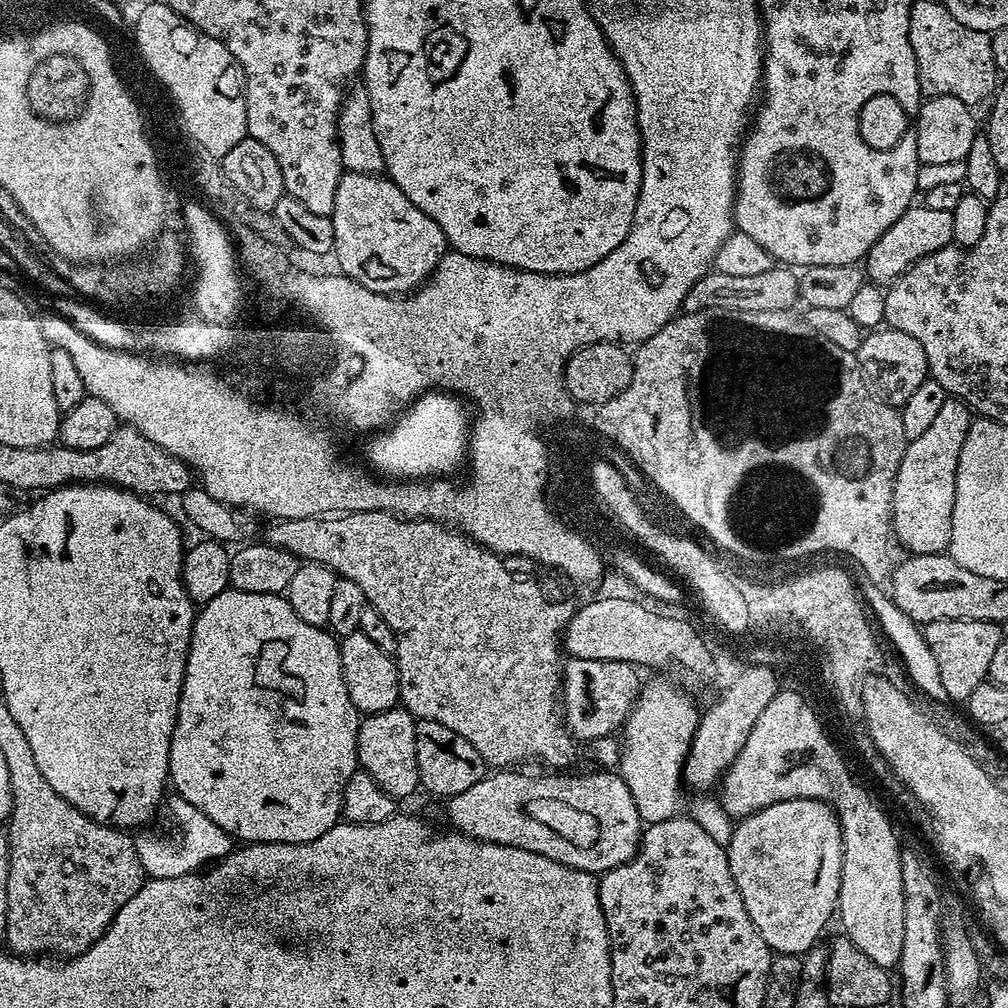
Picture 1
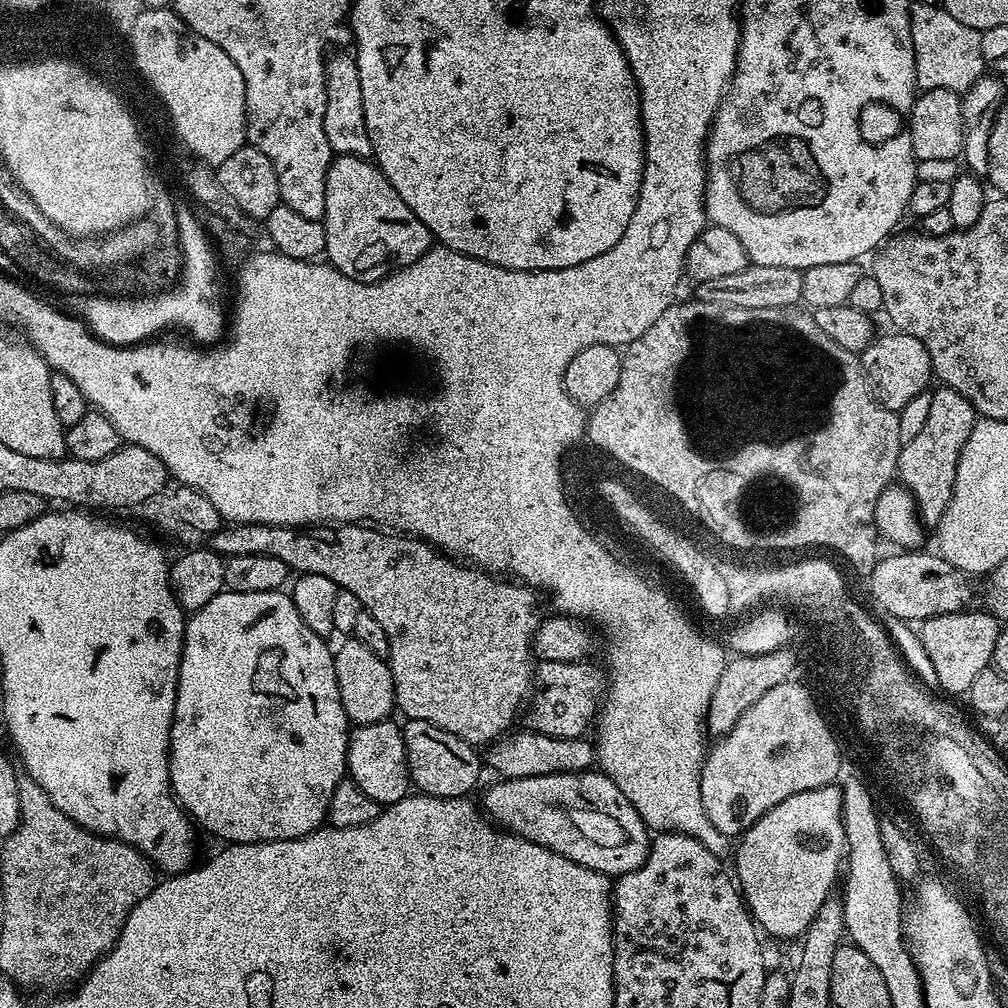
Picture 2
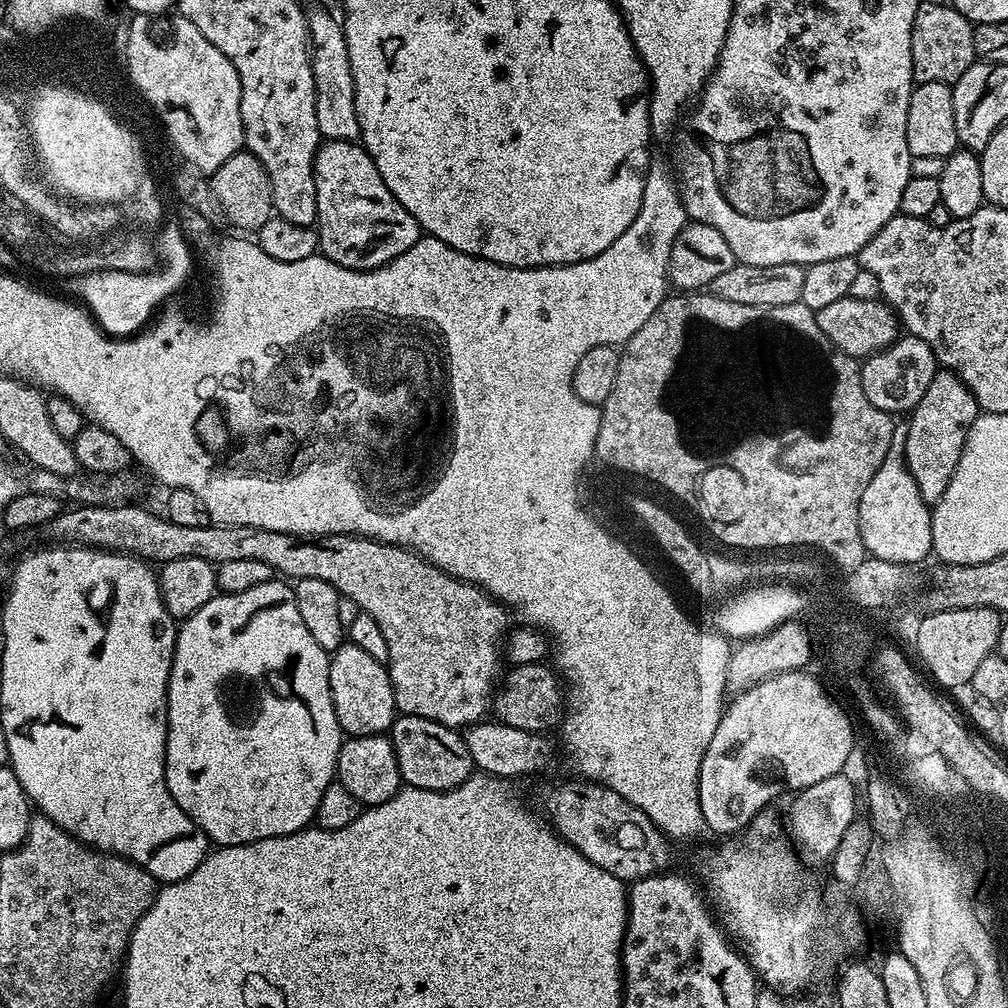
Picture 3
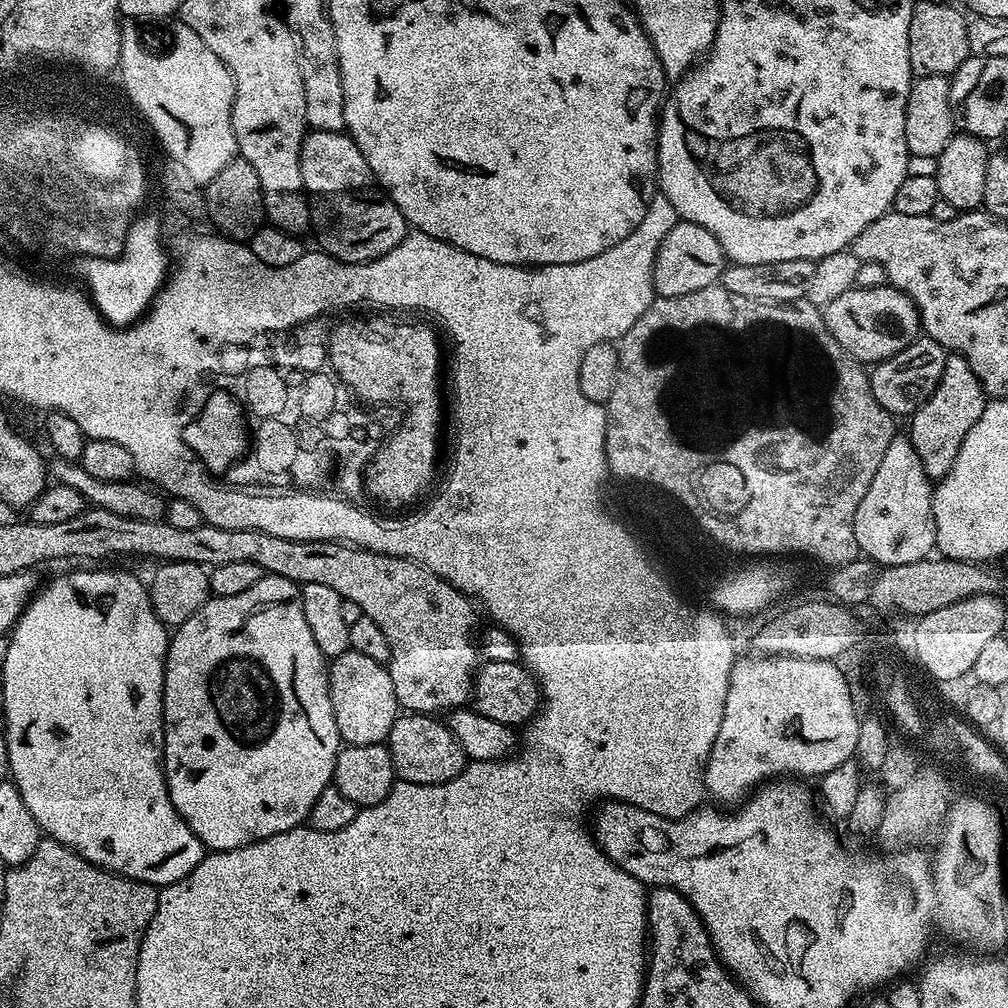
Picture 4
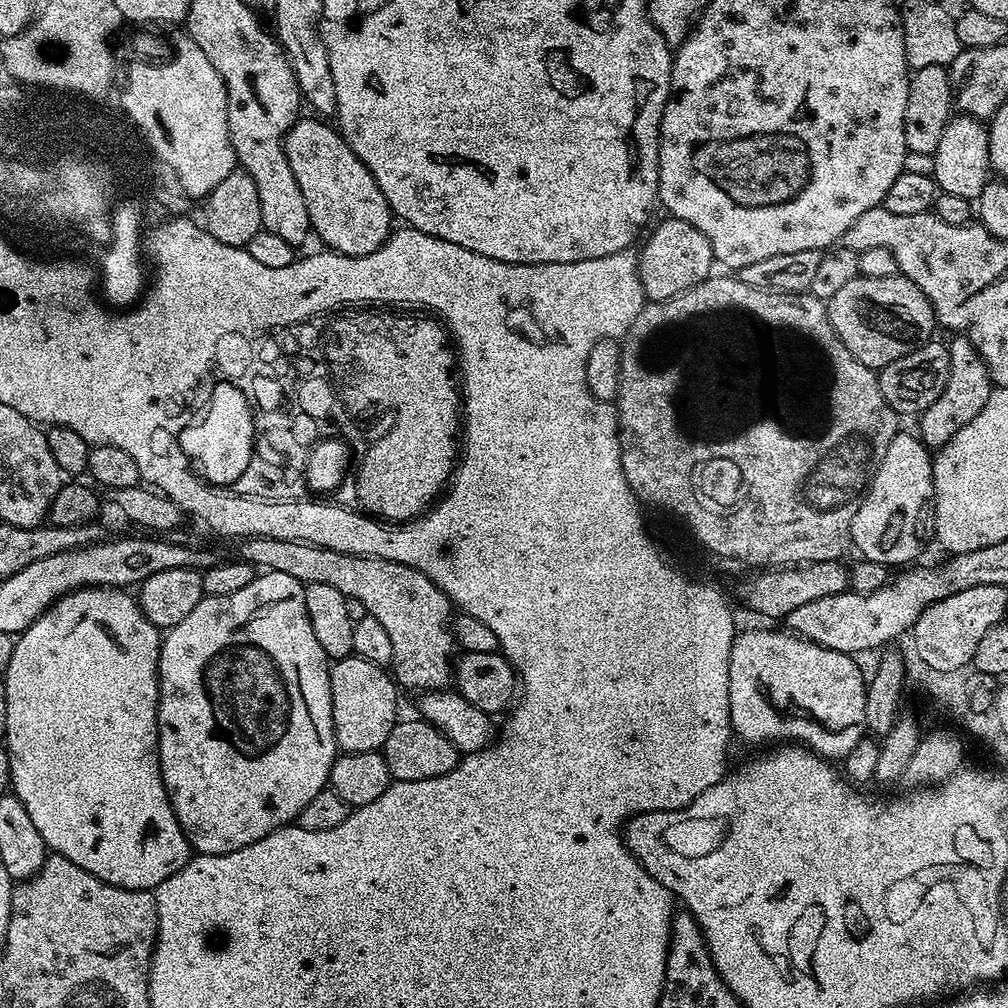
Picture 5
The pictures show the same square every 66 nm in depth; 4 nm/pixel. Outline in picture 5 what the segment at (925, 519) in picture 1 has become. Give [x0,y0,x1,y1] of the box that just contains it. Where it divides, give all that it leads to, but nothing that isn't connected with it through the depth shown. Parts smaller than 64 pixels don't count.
[918,334,994,450]

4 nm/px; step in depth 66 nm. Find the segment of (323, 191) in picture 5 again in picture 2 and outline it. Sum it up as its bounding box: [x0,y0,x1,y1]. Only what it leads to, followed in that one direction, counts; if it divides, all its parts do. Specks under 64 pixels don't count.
[322,156,433,280]

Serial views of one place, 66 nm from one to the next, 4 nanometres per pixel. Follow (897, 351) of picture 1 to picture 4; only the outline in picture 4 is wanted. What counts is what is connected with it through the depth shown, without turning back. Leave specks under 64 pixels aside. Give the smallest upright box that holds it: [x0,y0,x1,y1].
[870,338,946,417]

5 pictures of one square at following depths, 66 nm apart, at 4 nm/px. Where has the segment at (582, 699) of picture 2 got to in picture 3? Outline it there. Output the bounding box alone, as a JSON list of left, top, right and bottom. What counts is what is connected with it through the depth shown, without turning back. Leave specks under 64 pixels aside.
[494,662,566,734]

